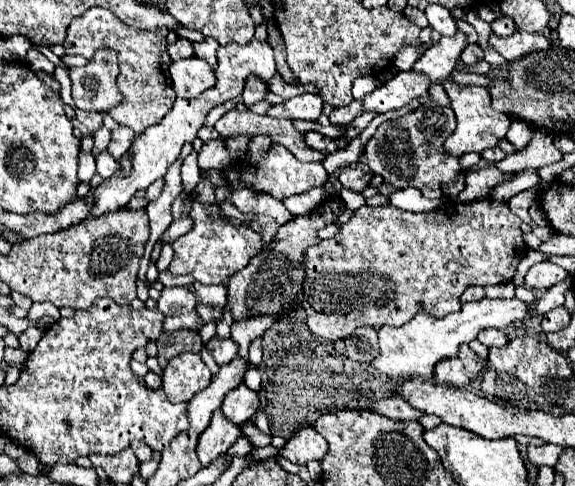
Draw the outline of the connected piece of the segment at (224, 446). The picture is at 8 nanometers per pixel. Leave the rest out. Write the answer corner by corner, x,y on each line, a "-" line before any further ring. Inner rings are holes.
216,409
210,425
202,431
200,441
198,441
198,449
196,449
202,467
206,467
218,455
226,453
238,437
240,437
240,427
234,425
232,421
228,421
224,417
222,409

